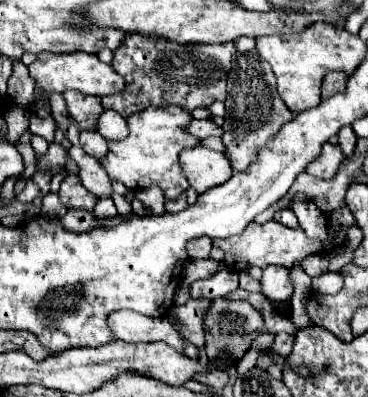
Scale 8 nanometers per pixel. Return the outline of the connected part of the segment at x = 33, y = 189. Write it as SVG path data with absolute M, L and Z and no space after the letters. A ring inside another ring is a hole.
M26 179L26 187L24 187L24 191L18 195L18 199L20 199L22 203L32 203L32 199L34 199L38 193L40 193L38 185L36 185L32 179Z

